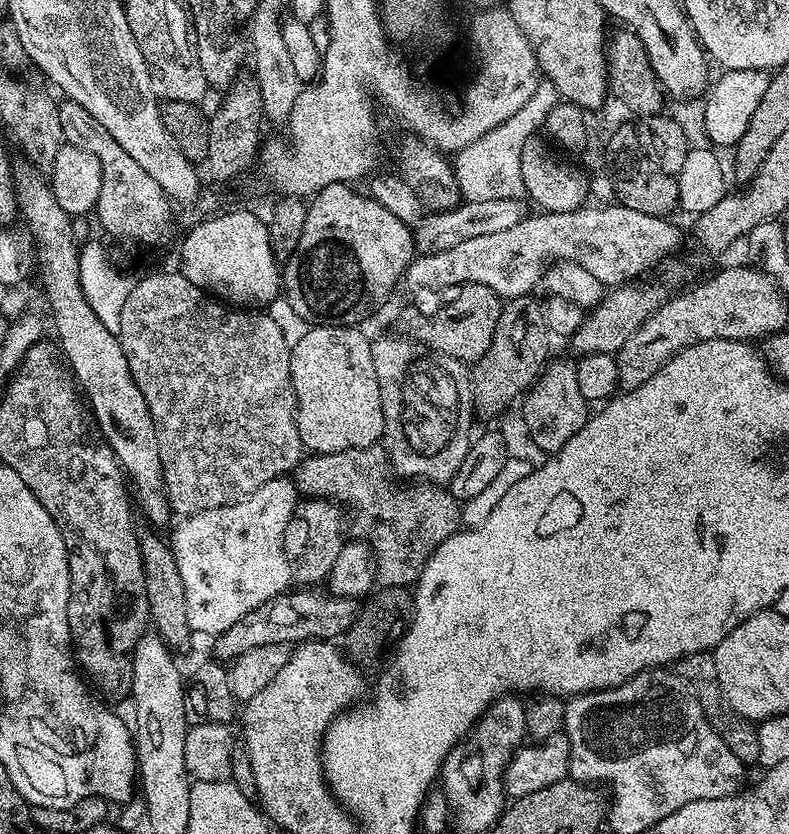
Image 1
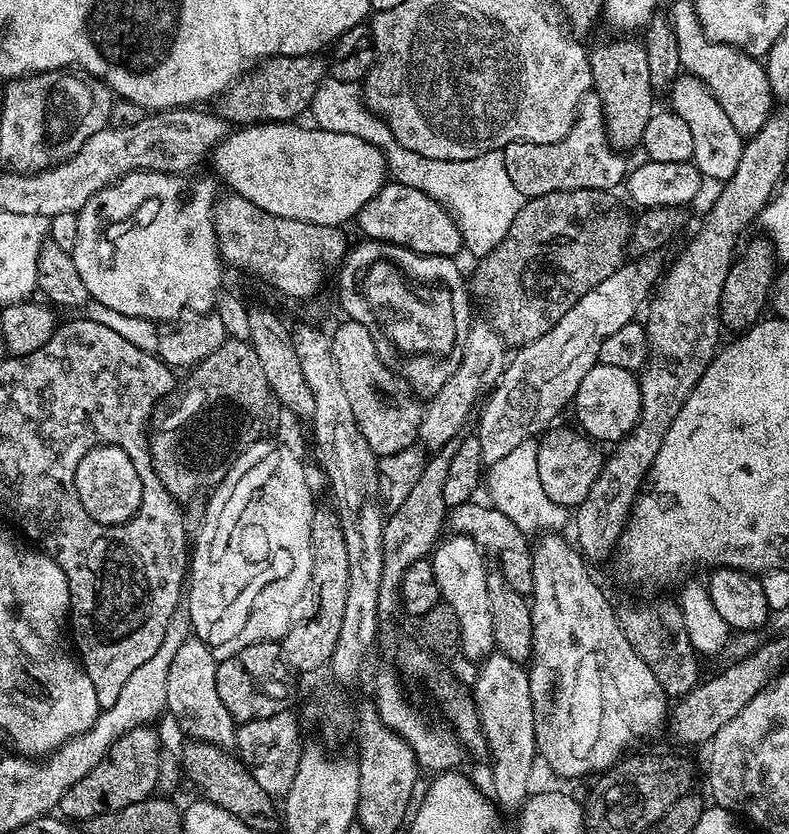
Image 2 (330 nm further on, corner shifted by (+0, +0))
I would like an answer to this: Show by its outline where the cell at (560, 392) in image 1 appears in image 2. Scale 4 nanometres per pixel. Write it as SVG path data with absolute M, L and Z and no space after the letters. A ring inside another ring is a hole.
M552 426L538 440L538 479L542 481L542 490L558 506L572 510L581 504L590 494L590 486L594 486L594 478L598 478L604 466L604 456L597 445L583 432L572 428L556 428Z

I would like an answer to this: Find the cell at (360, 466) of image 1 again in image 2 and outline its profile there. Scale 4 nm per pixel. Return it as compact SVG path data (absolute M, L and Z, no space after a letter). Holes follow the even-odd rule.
M488 502L476 503L460 504L451 509L446 516L447 527L453 533L469 536L491 559L493 556L497 560L493 561L498 565L500 573L504 575L506 582L510 582L510 586L514 586L514 590L518 590L518 594L531 597L534 574L532 573L532 544L529 537L522 530L518 530L518 526L514 526L514 522L510 522L510 518L502 514L502 510L493 508Z

